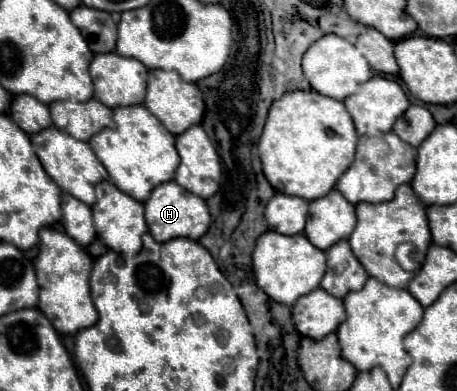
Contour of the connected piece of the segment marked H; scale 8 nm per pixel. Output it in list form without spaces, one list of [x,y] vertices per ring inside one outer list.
[[[175,182],[161,184],[151,192],[149,200],[145,202],[145,220],[147,220],[151,236],[159,242],[167,242],[173,238],[199,240],[209,230],[209,224],[211,224],[211,216],[209,216],[205,200],[187,192]]]

